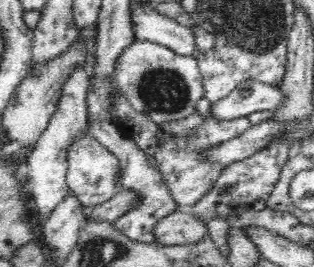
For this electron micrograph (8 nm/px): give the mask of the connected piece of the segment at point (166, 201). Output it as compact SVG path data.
M92 120L87 123L87 133L95 137L102 147L113 153L119 161L120 175L119 184L124 190L132 190L139 197L139 204L135 208L123 213L113 226L120 229L124 235L127 235L132 241L144 243L156 243L155 237L151 234L155 228L156 222L163 217L177 211L177 205L172 196L168 185L165 185L156 162L150 161L147 155L135 145L133 139L128 138L114 122L110 120Z

